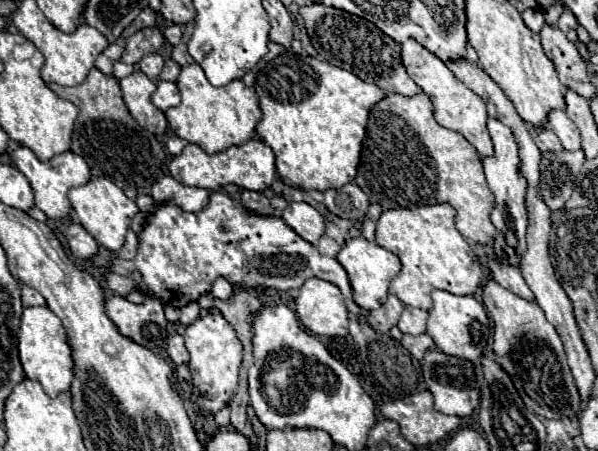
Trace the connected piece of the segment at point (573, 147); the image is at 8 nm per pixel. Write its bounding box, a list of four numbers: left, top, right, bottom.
[547,111,581,151]

